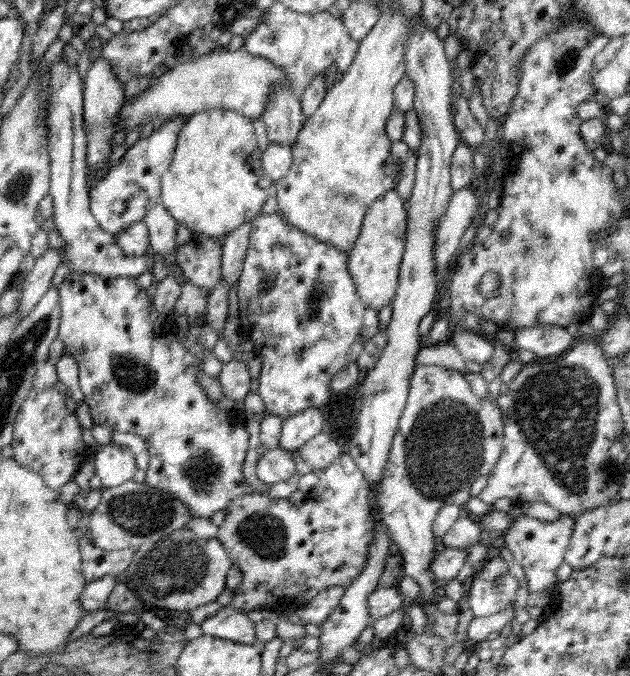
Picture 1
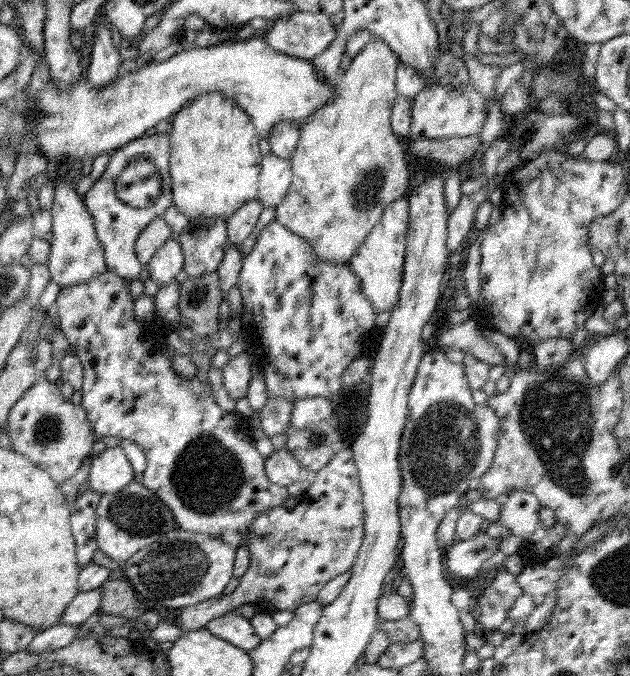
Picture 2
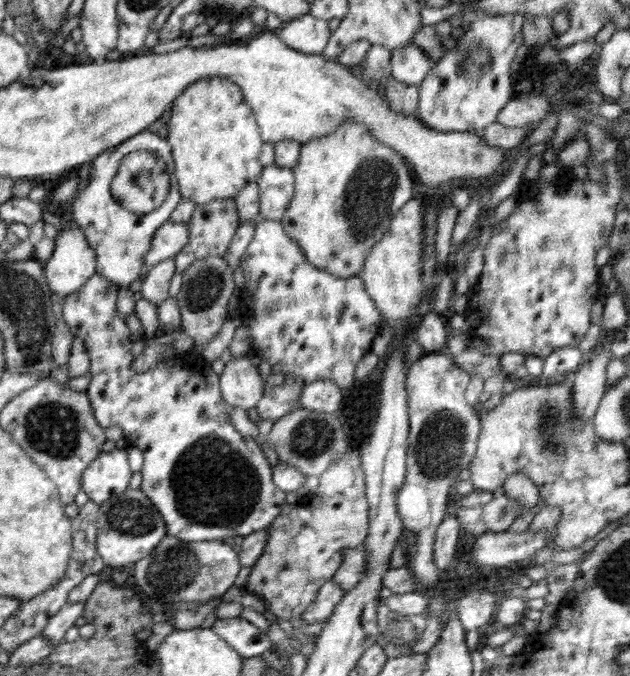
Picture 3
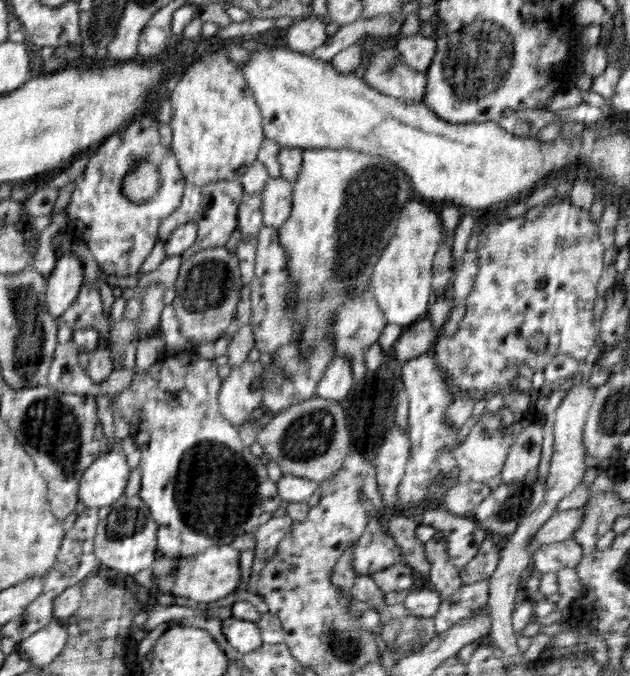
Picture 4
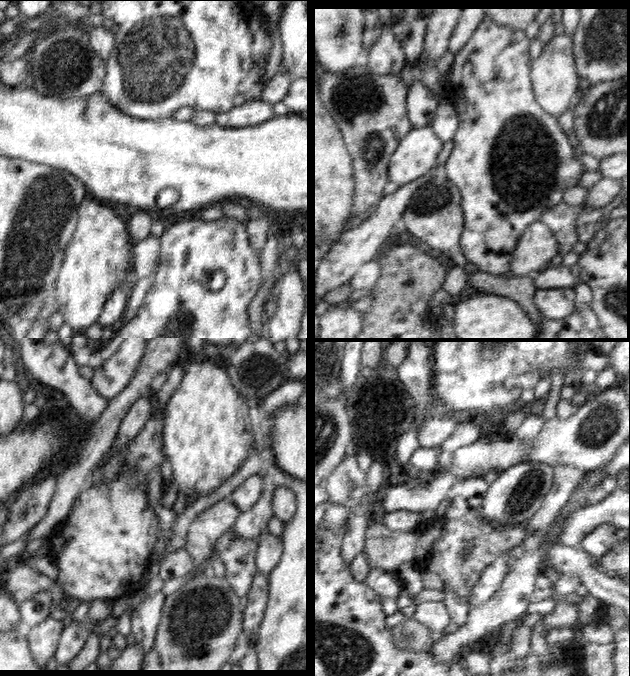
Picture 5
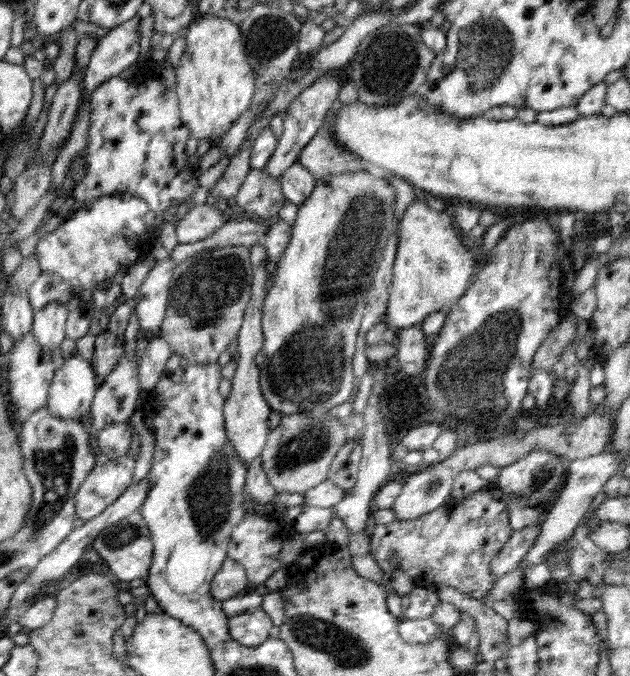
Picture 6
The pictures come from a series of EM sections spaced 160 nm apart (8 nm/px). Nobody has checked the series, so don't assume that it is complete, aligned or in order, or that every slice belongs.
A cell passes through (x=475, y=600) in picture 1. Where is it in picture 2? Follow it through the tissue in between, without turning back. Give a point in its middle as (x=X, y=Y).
(x=504, y=590)

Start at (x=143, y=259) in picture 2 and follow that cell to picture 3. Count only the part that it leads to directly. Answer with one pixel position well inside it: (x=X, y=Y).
(x=172, y=237)

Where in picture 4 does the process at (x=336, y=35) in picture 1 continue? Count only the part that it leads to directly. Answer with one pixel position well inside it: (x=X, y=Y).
(x=307, y=35)

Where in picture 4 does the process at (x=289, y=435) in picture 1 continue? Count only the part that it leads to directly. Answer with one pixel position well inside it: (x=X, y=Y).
(x=338, y=379)

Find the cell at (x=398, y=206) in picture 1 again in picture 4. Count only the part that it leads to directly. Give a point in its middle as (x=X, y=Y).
(x=402, y=285)

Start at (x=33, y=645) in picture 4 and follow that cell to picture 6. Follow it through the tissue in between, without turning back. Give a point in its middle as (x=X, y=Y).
(x=24, y=661)

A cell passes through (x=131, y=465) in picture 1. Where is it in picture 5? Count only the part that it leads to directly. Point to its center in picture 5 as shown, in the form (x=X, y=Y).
(x=417, y=155)

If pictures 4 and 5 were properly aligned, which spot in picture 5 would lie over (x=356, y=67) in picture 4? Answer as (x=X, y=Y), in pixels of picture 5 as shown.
(x=33, y=68)

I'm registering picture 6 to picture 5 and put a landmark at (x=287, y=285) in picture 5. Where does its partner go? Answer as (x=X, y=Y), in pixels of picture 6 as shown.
(x=610, y=284)

